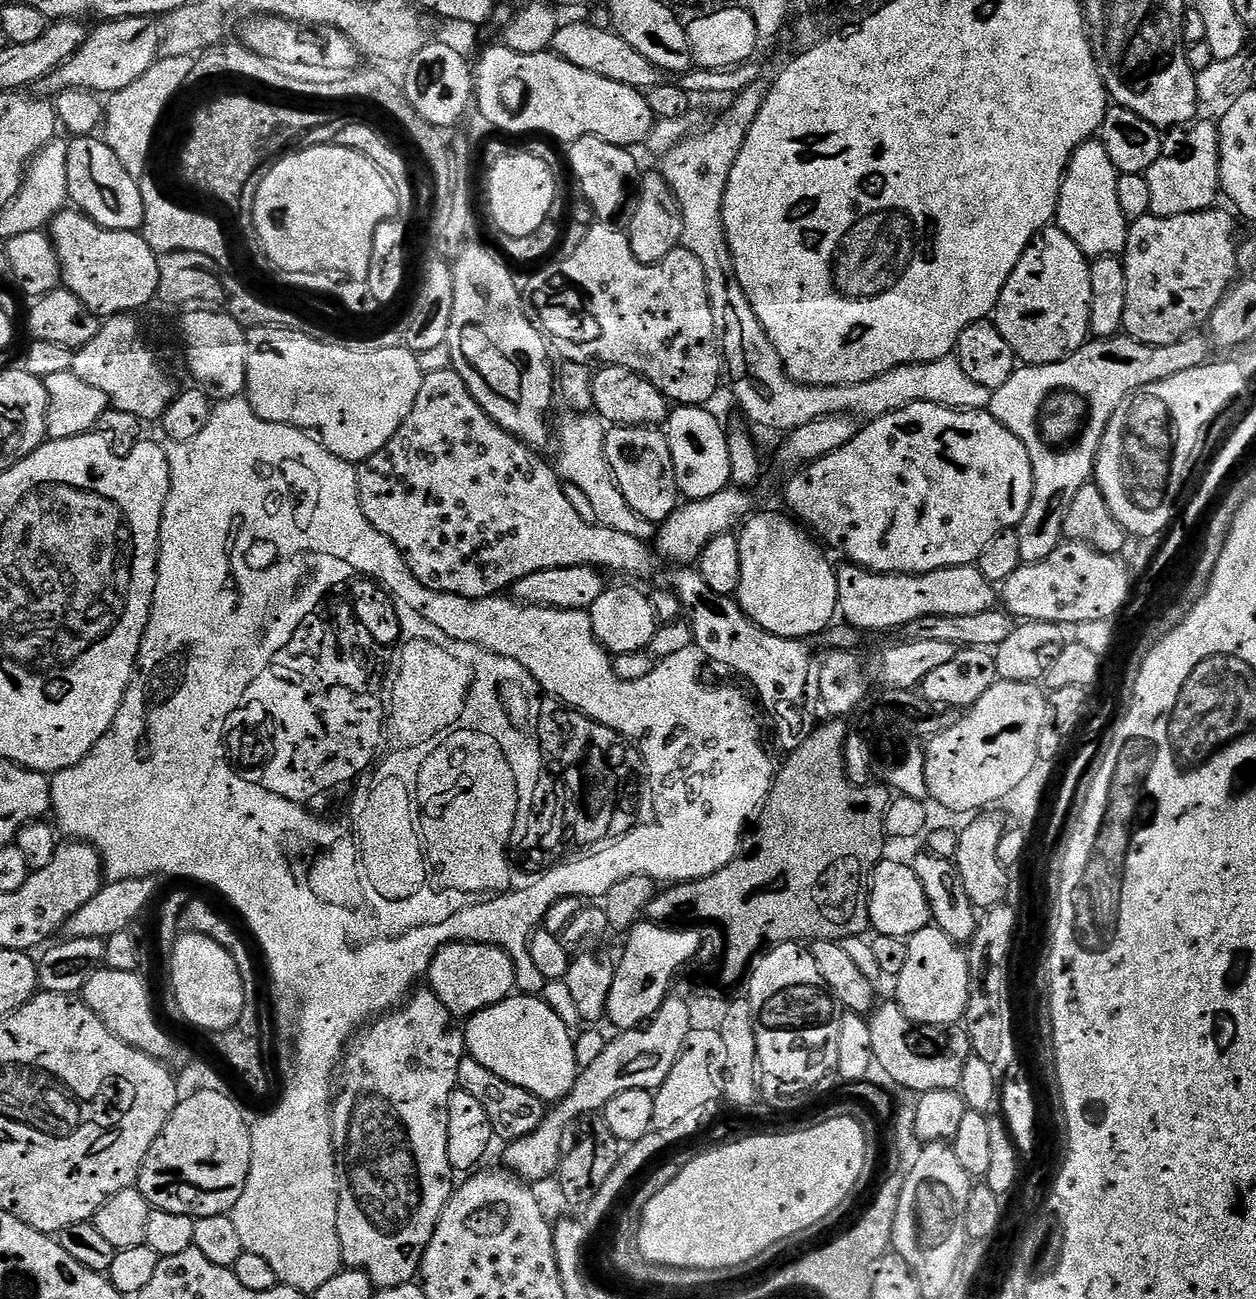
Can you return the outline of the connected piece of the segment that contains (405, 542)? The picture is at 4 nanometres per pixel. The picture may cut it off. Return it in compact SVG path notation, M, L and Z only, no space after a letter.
M451 367L443 368L425 375L422 390L418 390L418 402L414 402L414 410L408 415L406 422L402 422L402 426L398 426L394 438L390 438L390 442L386 442L386 446L382 446L382 450L378 450L378 454L374 454L359 465L356 477L358 478L360 505L366 518L374 527L399 546L401 554L404 555L414 576L418 578L418 582L422 582L422 586L435 592L449 592L462 598L481 600L511 589L513 584L526 578L526 574L534 574L534 570L554 570L562 566L590 566L607 570L609 573L611 573L610 571L621 572L624 575L621 577L624 578L654 575L656 564L658 565L657 553L649 545L648 549L640 541L639 535L622 534L622 530L610 530L586 518L585 513L583 511L580 513L572 505L571 498L564 493L565 485L561 481L559 471L553 465L551 468L540 456L543 455L532 445L527 444L525 440L518 439L513 432L508 432L488 416L484 407L470 394L466 382L456 371Z

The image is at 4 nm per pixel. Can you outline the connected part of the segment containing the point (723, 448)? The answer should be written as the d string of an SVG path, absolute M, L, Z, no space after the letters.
M676 406L669 411L666 421L676 485L685 501L710 498L732 484L728 434L725 425L720 425L715 414L708 411L712 410L704 406Z

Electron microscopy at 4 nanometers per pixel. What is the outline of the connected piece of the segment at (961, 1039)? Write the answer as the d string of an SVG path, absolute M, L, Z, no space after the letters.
M895 1002L877 1003L867 1022L872 1059L892 1084L901 1084L921 1094L959 1089L962 1070L966 1070L966 1062L974 1055L970 1034L963 1023L916 1024Z

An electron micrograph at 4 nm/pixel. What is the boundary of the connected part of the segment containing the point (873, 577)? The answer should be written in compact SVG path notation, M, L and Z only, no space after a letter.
M851 562L836 568L838 582L839 615L843 623L857 630L886 632L890 628L902 630L914 618L926 614L982 614L997 603L994 585L983 576L979 567L967 564L927 572L921 576L901 576L887 572L871 572Z

